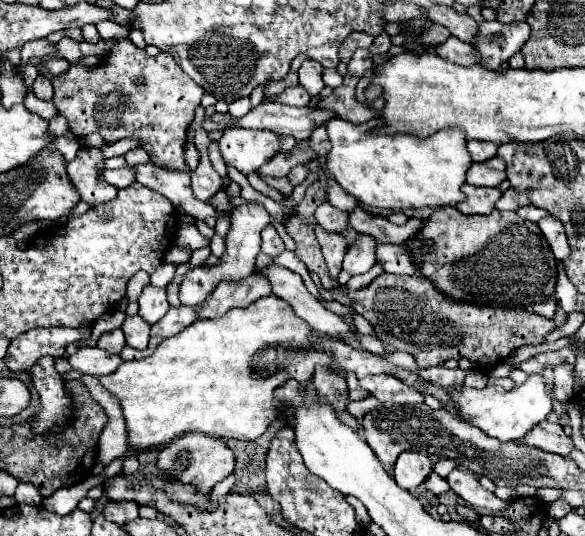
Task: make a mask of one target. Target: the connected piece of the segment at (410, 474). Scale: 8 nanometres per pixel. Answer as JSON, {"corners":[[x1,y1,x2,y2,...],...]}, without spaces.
{"corners":[[406,450,398,456,394,464,394,480,404,490,414,490,416,486,420,486,430,472,432,464,424,452]]}

